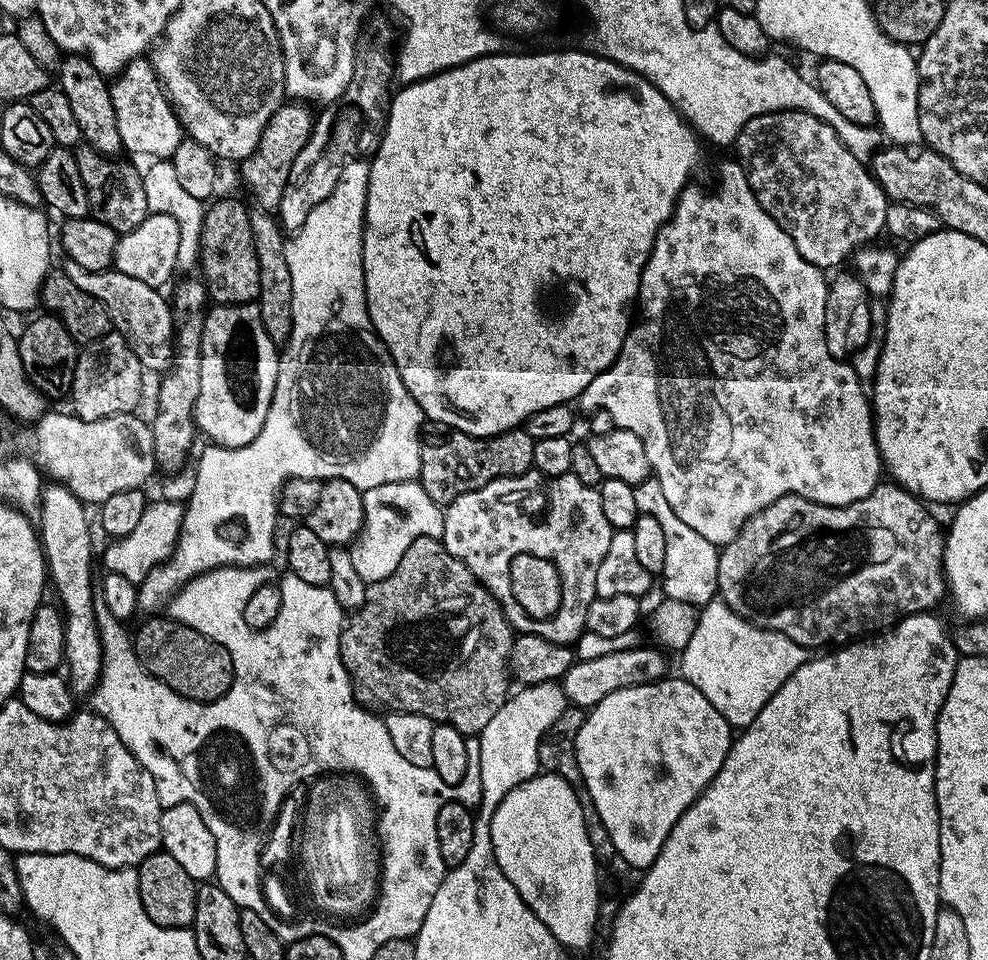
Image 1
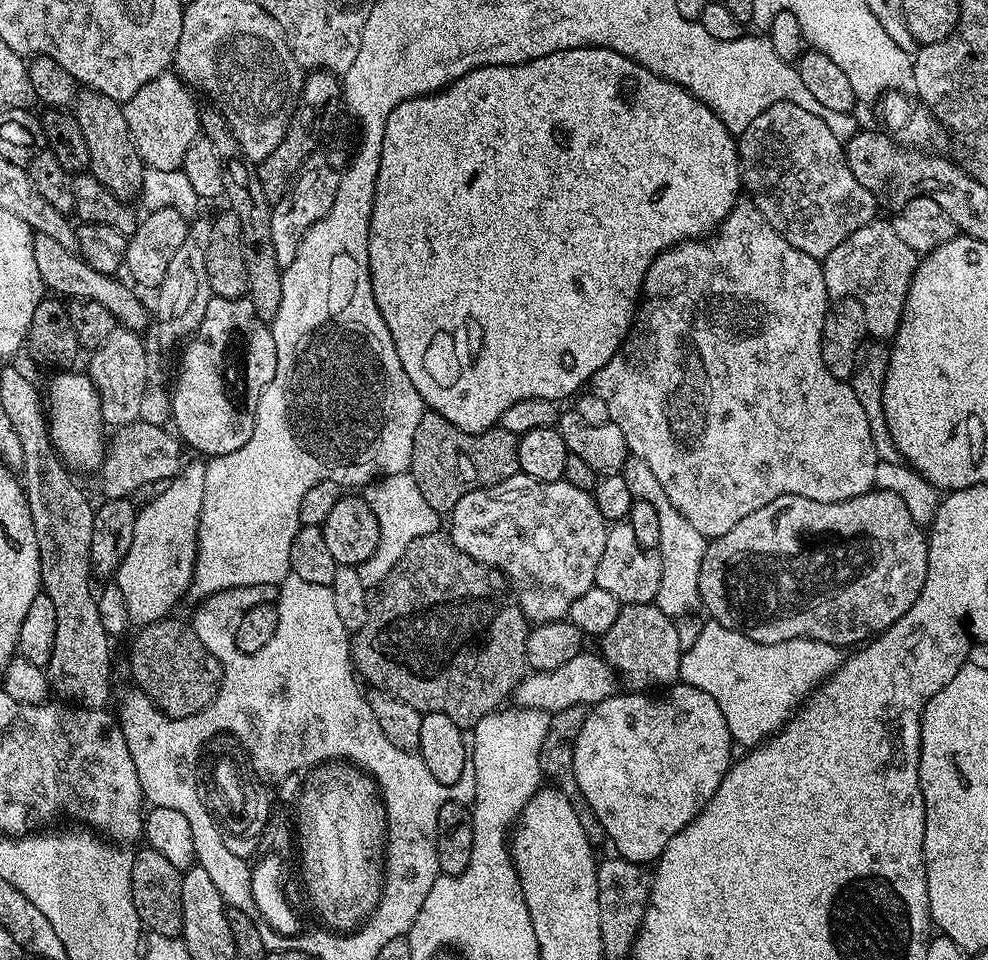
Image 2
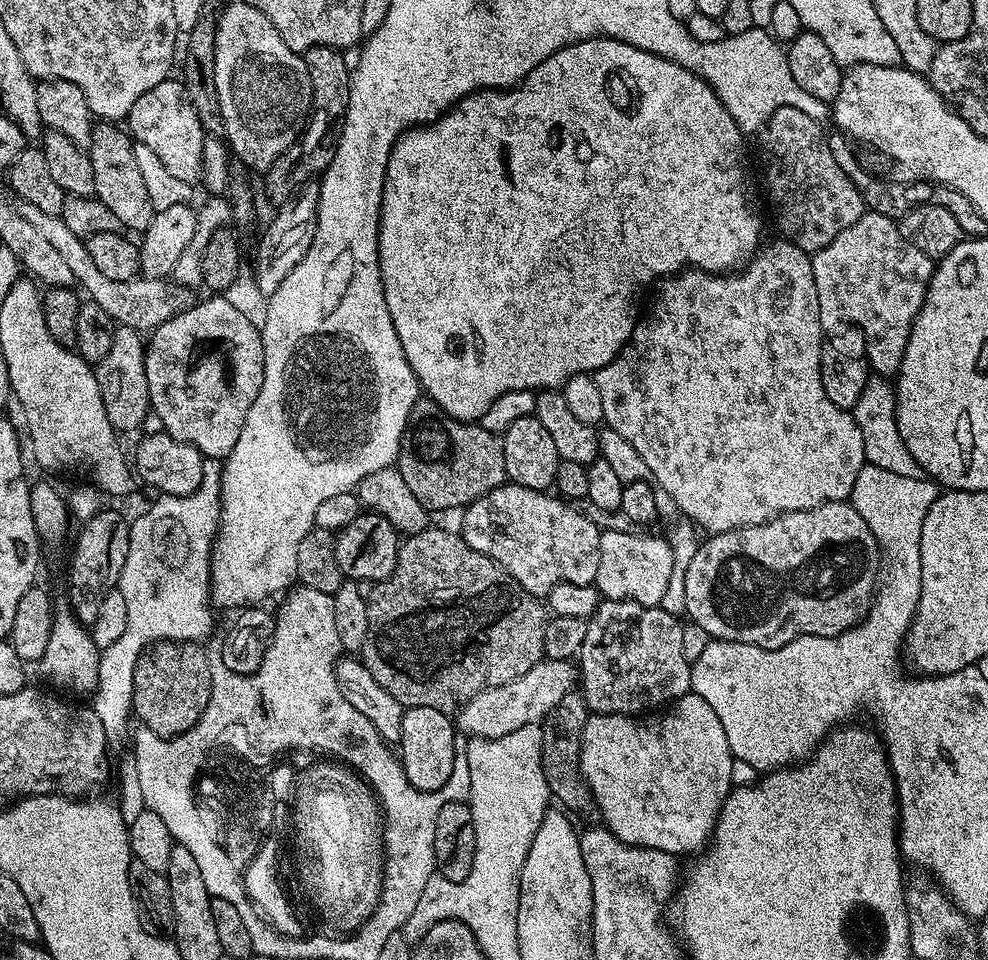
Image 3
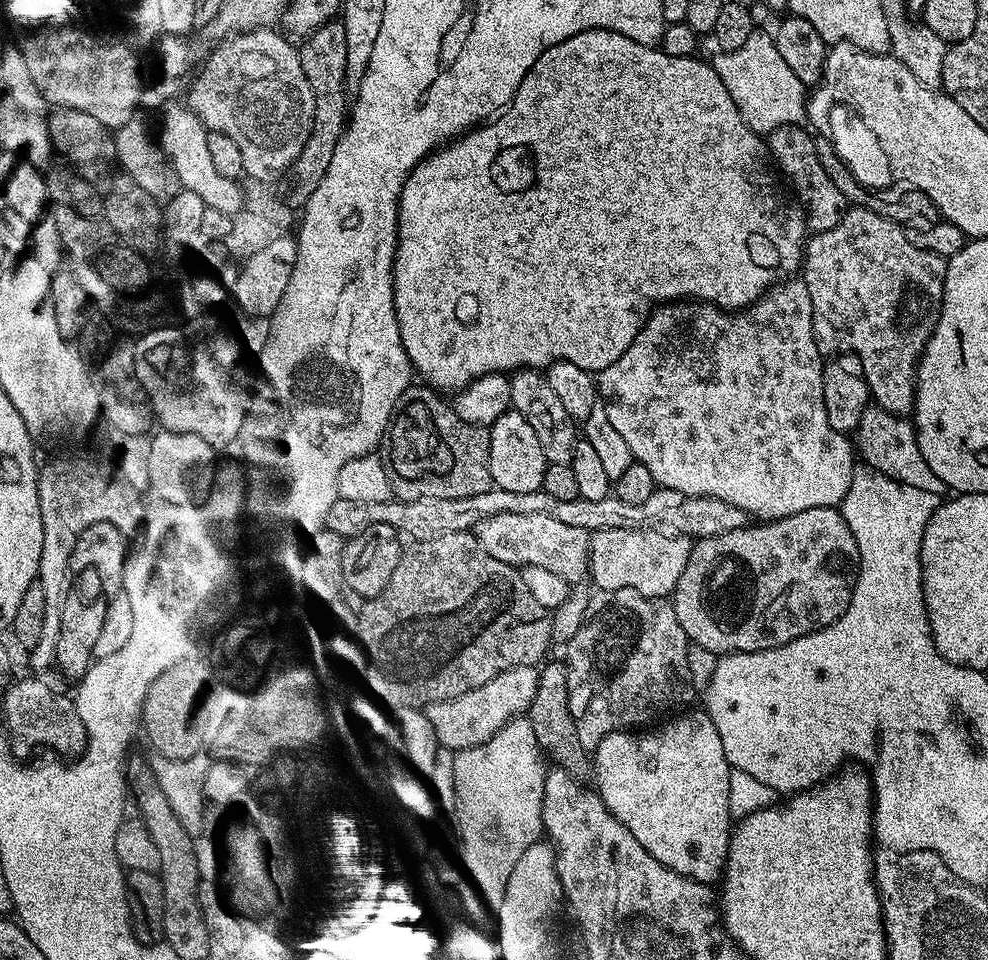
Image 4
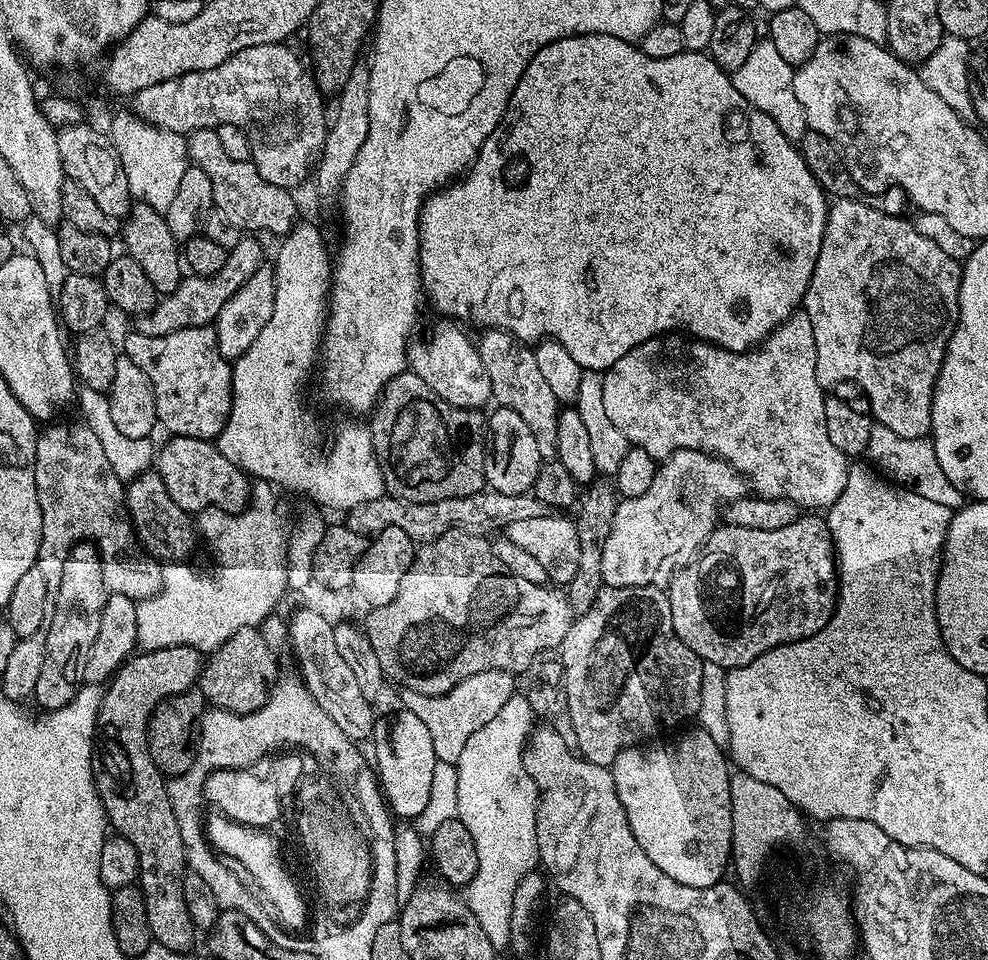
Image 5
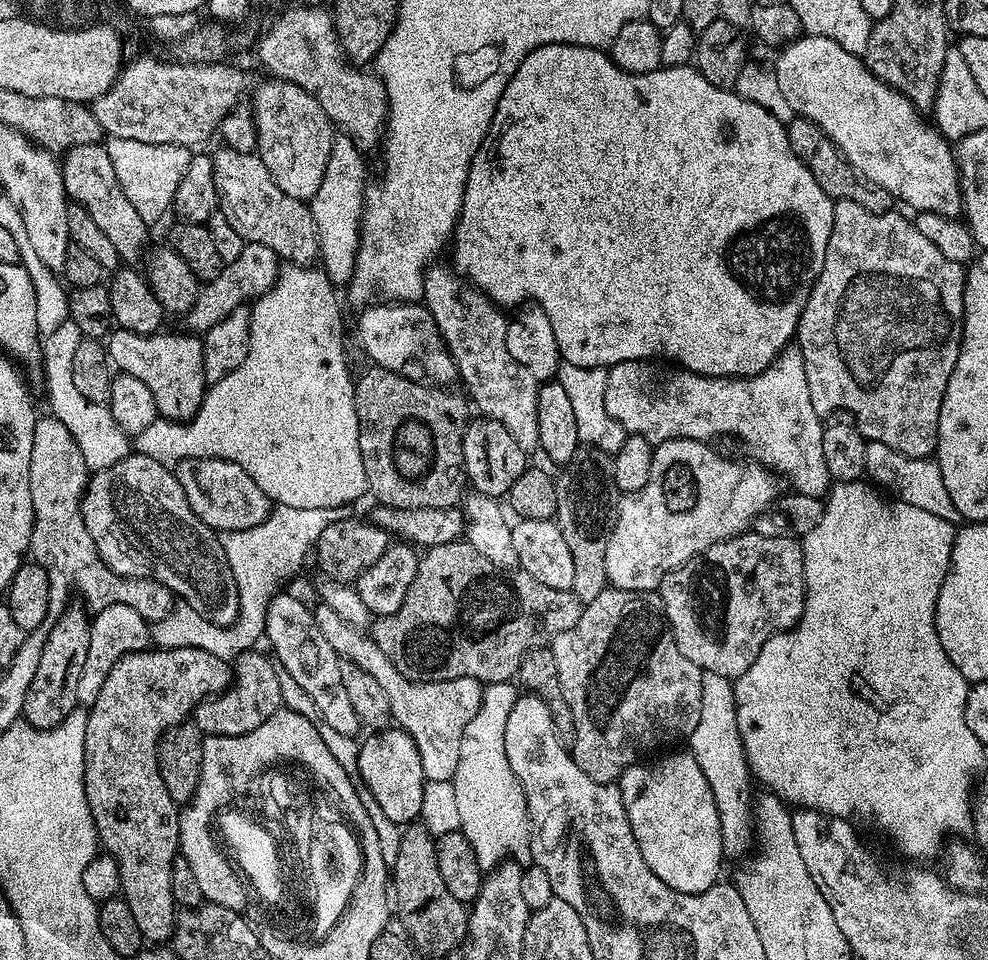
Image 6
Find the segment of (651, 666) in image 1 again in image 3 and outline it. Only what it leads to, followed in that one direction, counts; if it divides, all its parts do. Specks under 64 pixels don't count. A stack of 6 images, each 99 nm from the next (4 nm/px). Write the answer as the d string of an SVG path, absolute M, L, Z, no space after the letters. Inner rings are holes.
M549 660L535 664L522 678L506 682L497 688L488 688L482 694L470 698L464 707L455 713L454 723L465 737L493 740L502 738L514 730L522 730L527 724L540 724L549 712L562 702L566 693L573 691L578 680L578 668L571 660Z

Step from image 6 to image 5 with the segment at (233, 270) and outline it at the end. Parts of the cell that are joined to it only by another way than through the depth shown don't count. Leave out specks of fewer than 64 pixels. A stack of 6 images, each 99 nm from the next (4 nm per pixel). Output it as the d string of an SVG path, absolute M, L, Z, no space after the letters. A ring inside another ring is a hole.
M240 239L244 240L238 241L234 246L231 245L226 258L226 266L222 266L222 270L218 270L218 274L209 277L189 275L187 278L181 279L176 291L163 297L156 307L143 317L138 331L147 336L165 336L174 334L174 330L209 327L222 310L222 306L226 306L226 302L234 294L234 290L238 290L238 286L242 286L242 282L246 282L246 278L250 278L262 266L263 260L260 259L263 258L264 252L260 249L259 242L256 241L259 239Z

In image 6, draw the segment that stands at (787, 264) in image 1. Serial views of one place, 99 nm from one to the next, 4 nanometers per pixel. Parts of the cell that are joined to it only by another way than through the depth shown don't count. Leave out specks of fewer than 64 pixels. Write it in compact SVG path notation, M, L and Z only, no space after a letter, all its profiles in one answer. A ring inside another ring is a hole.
M799 346L781 350L779 358L756 376L704 376L689 368L665 366L655 359L627 360L612 365L607 373L606 410L623 426L625 433L646 438L653 446L663 440L711 441L712 436L737 436L748 447L747 455L751 459L783 479L785 476L795 491L818 497L829 491L830 477L826 454L822 450L824 424L814 410L814 402L810 402L806 362Z

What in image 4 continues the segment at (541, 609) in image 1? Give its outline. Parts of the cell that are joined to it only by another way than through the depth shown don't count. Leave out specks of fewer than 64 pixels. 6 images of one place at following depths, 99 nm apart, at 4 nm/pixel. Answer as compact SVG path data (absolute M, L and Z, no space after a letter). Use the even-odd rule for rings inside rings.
M494 514L476 525L474 535L488 554L494 554L498 562L513 566L542 566L542 570L554 570L558 578L580 582L589 575L589 533L578 526L566 526L558 518L546 514Z

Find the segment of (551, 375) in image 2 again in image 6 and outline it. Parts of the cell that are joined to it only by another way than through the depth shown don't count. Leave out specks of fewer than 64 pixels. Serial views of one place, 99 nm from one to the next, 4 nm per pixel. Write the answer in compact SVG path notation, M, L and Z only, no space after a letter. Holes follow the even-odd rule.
M544 44L536 48L520 63L518 70L510 78L504 91L504 98L498 102L492 125L484 135L482 146L474 154L472 167L468 174L468 181L464 187L464 205L460 217L456 219L456 231L450 237L452 260L457 272L467 278L477 288L481 288L491 300L501 306L516 304L520 306L529 296L535 307L541 308L550 318L550 326L554 326L554 334L558 338L560 355L569 364L583 368L603 368L605 370L614 364L621 364L627 360L650 360L663 358L668 362L678 362L679 367L689 368L704 376L756 376L762 370L770 367L780 356L781 350L793 343L796 327L802 318L802 310L806 306L806 298L810 298L810 290L826 262L826 242L830 242L830 230L834 226L834 201L831 196L818 186L814 174L810 174L808 167L794 154L790 146L788 129L774 114L770 114L762 106L744 99L739 92L714 86L704 77L699 68L691 63L661 66L653 72L627 72L619 68L616 61L603 47L591 48L582 44Z

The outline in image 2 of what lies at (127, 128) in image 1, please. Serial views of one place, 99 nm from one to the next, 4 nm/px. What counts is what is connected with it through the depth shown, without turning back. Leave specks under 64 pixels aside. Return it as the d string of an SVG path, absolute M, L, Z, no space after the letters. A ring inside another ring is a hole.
M169 70L158 74L134 98L123 101L122 107L126 126L130 126L130 134L134 138L134 146L141 160L154 170L170 170L178 172L183 169L186 150L190 150L190 142L194 142L200 131L201 109L196 108L197 97L193 95L187 84Z

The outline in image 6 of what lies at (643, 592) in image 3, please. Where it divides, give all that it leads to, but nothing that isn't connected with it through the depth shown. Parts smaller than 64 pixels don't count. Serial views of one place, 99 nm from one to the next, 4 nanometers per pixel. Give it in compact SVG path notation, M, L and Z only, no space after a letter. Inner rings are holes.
M663 440L653 447L650 482L642 490L621 495L614 530L610 542L606 542L606 574L611 587L635 592L657 591L666 573L703 552L709 544L749 531L756 516L776 499L777 473L751 458L735 460L723 456L712 446L707 440Z

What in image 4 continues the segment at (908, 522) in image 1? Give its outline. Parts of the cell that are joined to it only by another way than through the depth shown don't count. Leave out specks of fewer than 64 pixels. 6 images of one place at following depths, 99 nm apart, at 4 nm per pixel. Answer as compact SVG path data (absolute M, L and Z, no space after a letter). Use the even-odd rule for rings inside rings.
M839 507L815 508L802 510L802 514L787 516L781 520L756 522L742 530L730 530L730 534L718 534L705 540L697 540L692 544L692 553L686 562L686 570L682 570L682 578L678 578L676 591L670 597L673 610L678 614L678 622L682 622L682 630L686 630L689 641L706 647L717 654L729 652L757 652L780 648L783 644L794 642L798 638L808 636L820 628L834 623L850 606L850 598L854 594L856 573L860 562L860 551L856 545L850 526L844 521L844 513Z

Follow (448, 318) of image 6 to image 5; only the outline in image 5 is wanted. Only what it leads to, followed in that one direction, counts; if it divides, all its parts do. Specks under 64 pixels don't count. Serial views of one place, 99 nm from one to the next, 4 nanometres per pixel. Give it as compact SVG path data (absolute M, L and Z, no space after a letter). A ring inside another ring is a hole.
M490 328L481 333L478 349L492 383L491 399L499 407L514 410L514 414L522 414L522 422L530 426L534 442L538 442L541 457L545 461L555 460L562 404L554 398L550 385L542 379L535 351L528 346L518 346L511 332L501 332L499 328Z

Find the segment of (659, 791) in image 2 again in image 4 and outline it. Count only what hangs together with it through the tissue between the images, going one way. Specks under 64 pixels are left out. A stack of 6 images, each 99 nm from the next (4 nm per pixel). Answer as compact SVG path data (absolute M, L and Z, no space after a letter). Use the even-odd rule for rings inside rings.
M699 711L673 715L664 722L669 724L656 726L661 728L625 730L602 738L594 753L594 787L614 818L618 818L618 822L622 822L622 826L626 826L626 830L630 830L630 834L634 834L654 858L691 880L715 885L728 866L728 847L732 844L732 769L728 767L726 750L722 750L722 738L718 738L718 730L714 730L714 722L707 711Z

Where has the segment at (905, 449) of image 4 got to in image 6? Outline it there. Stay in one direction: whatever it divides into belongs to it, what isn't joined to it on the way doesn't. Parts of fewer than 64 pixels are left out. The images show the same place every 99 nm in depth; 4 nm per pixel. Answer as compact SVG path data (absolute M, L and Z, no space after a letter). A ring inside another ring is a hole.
M870 440L866 443L864 470L869 477L873 476L871 479L881 489L889 488L892 491L889 493L895 494L910 506L922 506L922 510L930 510L932 514L938 514L938 518L949 522L961 519L954 502L950 502L950 490L946 490L946 482L942 482L942 470L936 464L935 459L900 454L886 442Z

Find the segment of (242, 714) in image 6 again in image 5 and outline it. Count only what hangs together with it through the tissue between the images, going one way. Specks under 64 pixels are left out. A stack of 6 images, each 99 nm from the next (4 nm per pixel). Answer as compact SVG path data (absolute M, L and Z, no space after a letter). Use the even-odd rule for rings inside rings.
M260 628L238 630L238 634L234 634L222 647L207 657L198 688L212 708L225 708L228 712L243 714L268 699L277 679L276 656L262 633Z

